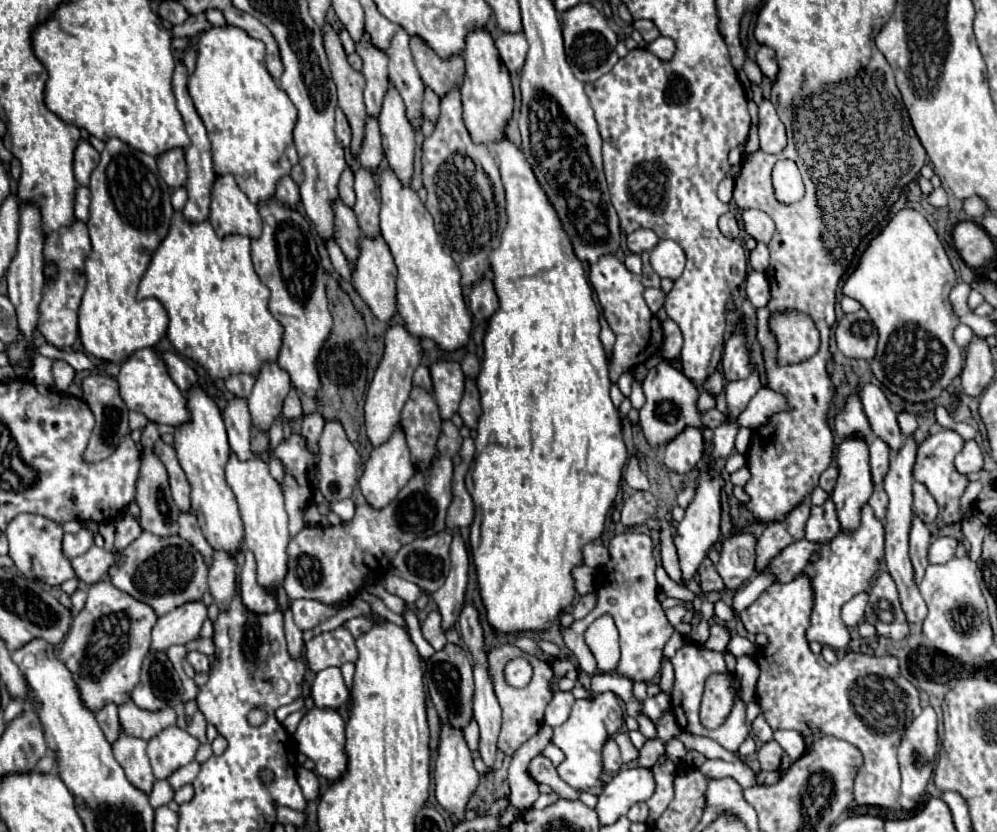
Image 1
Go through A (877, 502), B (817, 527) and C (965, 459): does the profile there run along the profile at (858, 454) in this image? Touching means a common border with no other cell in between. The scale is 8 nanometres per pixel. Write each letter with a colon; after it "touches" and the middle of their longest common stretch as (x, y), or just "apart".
A: touches (870, 495)
B: touches (836, 510)
C: apart

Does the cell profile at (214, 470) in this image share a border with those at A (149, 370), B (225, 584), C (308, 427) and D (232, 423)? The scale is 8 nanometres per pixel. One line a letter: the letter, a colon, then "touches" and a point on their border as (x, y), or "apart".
A: touches (187, 410)
B: touches (224, 551)
C: apart
D: touches (226, 432)

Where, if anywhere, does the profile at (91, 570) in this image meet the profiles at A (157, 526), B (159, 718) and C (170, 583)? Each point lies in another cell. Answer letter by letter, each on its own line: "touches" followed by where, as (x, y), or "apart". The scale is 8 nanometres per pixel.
A: apart
B: apart
C: touches (109, 569)

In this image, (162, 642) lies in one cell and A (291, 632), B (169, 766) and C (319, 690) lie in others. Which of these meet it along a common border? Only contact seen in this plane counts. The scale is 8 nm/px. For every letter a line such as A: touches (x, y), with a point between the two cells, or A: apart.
A: apart
B: apart
C: apart

